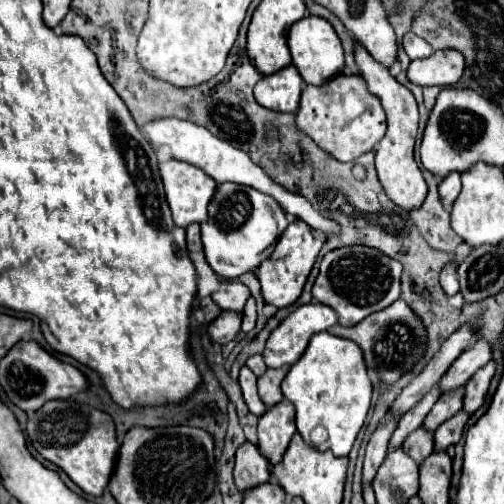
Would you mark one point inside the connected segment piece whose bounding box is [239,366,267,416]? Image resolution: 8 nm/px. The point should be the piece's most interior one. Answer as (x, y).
(248, 380)

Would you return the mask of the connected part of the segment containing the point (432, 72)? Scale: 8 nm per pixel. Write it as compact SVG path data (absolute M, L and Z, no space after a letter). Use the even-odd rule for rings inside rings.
M437 50L429 58L413 60L407 68L409 82L417 86L453 86L465 70L465 58L457 50Z

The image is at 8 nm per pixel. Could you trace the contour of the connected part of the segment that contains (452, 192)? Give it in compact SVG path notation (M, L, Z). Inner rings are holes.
M451 172L447 174L441 184L439 184L439 196L441 196L441 202L447 210L451 210L455 198L459 196L459 190L461 190L461 180L459 180L459 172Z

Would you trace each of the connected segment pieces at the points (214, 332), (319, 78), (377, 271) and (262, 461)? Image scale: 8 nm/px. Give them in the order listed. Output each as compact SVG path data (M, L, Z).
M225 310L215 322L209 324L211 340L215 340L219 344L231 342L239 334L239 330L241 330L241 318L243 318L243 312Z
M305 16L299 22L295 22L289 30L289 50L293 56L293 66L297 66L301 78L305 84L325 84L333 76L341 74L343 70L343 48L341 40L335 34L333 26L319 16Z
M349 246L329 252L321 260L321 270L313 286L313 296L321 302L331 306L341 326L355 326L363 318L373 312L379 312L391 306L401 294L401 264L379 250L363 248L363 246Z
M245 442L237 454L235 454L235 484L243 492L259 486L269 480L269 468L267 468L267 458L259 452L259 448L251 442Z

